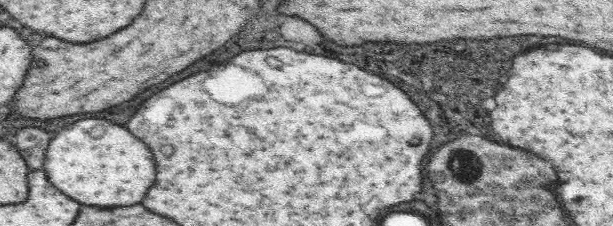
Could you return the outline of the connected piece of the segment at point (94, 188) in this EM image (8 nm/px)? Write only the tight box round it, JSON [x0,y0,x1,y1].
[45,119,153,207]

